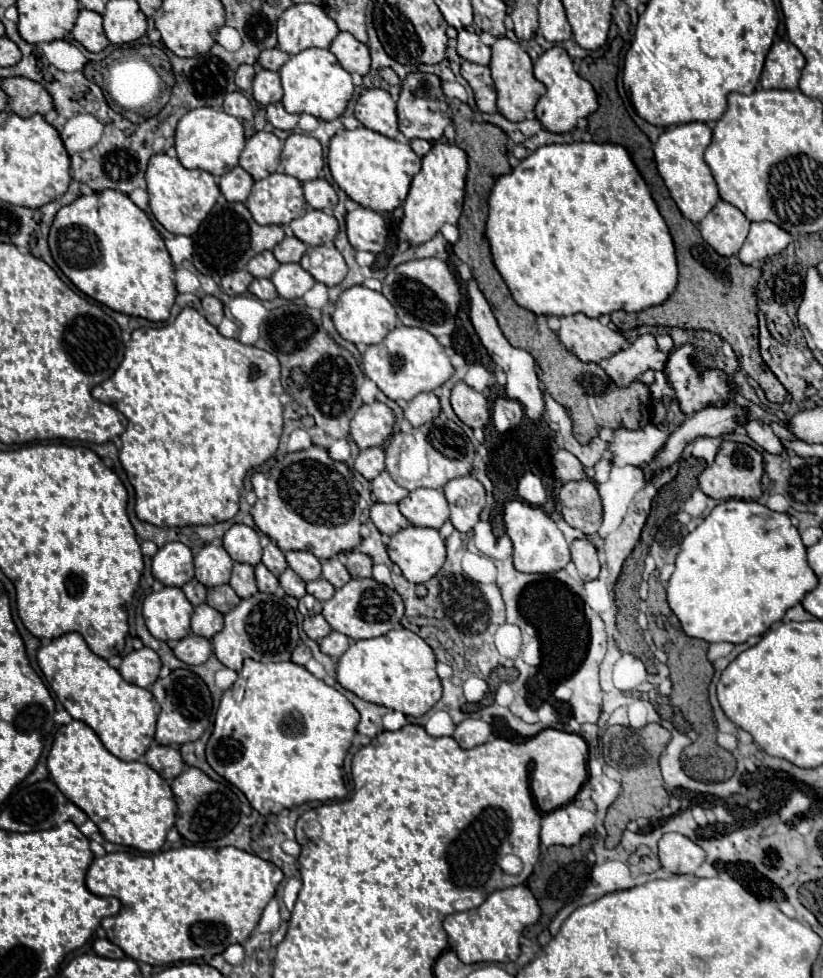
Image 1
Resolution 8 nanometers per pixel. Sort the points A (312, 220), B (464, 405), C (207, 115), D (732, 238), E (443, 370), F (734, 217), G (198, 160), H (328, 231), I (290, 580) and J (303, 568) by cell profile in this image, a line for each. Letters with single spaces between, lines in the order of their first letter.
A H
B
C G
D F
E
I
J

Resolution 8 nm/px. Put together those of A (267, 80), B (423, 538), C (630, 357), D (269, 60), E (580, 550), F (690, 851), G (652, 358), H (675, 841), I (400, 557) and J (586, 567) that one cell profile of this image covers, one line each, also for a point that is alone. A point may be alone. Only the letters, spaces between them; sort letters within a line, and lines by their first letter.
A
B I
C G
D
E J
F H

